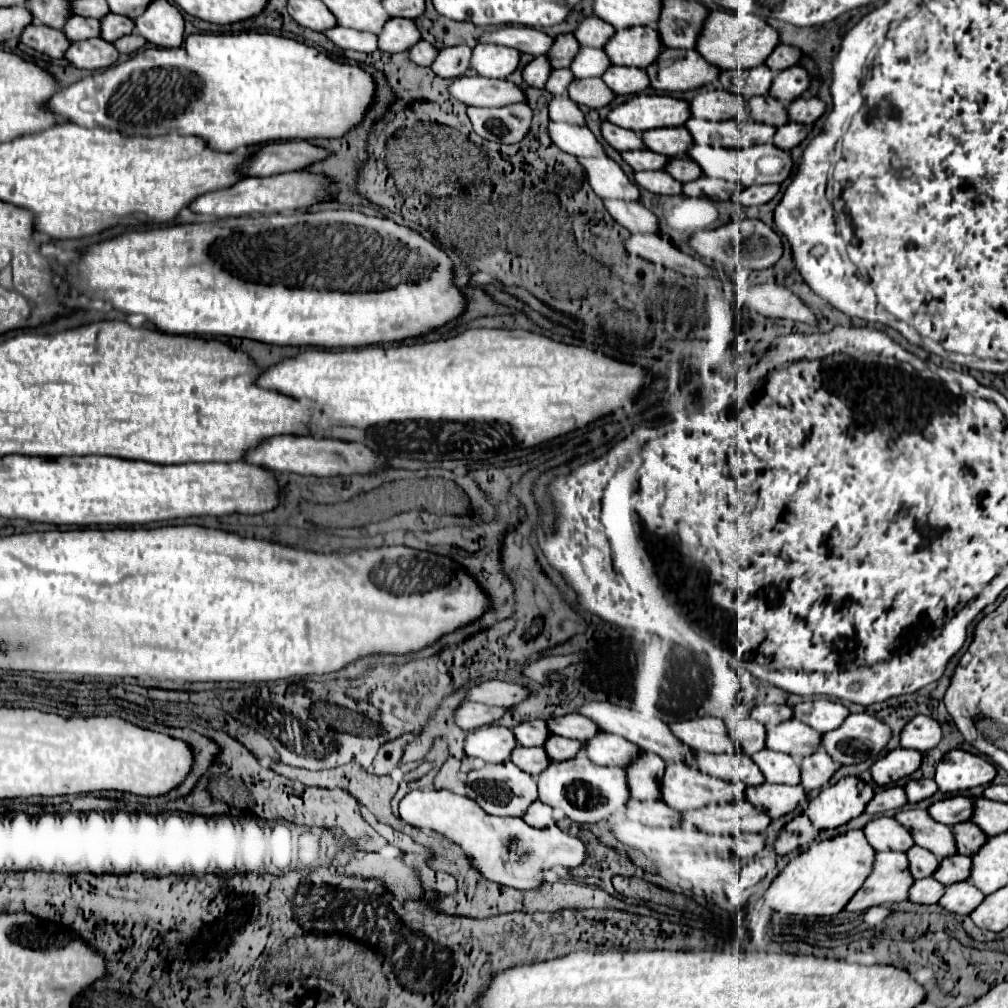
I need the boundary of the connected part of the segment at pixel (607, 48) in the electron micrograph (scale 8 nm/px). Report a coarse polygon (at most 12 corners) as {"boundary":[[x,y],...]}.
{"boundary":[[650,26],[616,30],[604,44],[612,64],[652,64],[660,36]]}

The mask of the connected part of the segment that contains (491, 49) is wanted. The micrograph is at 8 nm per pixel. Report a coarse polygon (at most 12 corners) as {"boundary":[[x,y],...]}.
{"boundary":[[478,44],[470,68],[484,78],[510,76],[520,52]]}

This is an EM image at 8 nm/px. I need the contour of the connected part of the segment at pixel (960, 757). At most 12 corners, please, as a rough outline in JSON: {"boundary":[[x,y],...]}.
{"boundary":[[954,748],[938,762],[940,792],[988,784],[996,768]]}

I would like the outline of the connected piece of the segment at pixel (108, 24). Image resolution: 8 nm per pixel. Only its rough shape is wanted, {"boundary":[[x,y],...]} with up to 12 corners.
{"boundary":[[120,14],[100,20],[100,36],[110,42],[130,34],[132,20]]}

